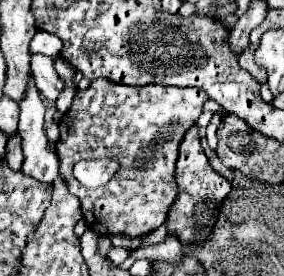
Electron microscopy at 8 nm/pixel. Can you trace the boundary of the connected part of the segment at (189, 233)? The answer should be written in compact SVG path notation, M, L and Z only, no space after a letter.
M192 126L182 138L182 146L176 162L176 184L180 190L168 212L168 232L178 232L178 238L182 242L200 244L208 238L218 218L218 206L222 198L226 198L226 194L230 192L232 184L210 168L208 158L200 146L200 136L196 126Z

